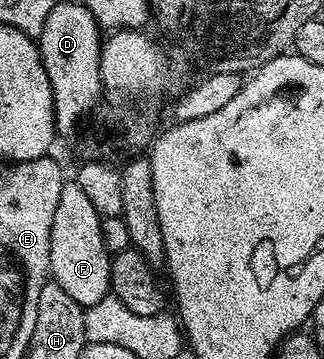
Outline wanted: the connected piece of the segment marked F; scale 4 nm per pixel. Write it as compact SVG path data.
M65 182L62 195L58 198L58 207L54 210L54 226L50 226L50 276L74 302L78 302L84 309L102 302L110 295L112 287L112 256L106 250L106 242L102 238L101 214L90 202L90 197L82 186L75 182Z

